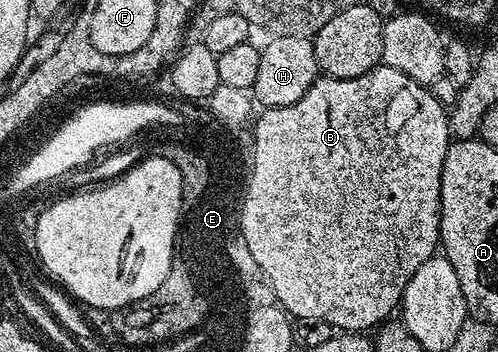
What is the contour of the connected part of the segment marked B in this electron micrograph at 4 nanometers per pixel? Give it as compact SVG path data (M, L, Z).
M383 64L371 70L369 74L363 74L357 78L329 78L327 76L317 77L316 83L308 89L306 96L302 96L302 100L298 100L289 106L282 108L274 108L273 110L265 109L264 115L257 117L254 122L254 137L252 140L252 163L251 174L248 176L247 194L244 200L244 206L241 208L240 216L240 232L243 236L246 247L249 248L250 255L257 261L258 267L265 276L266 282L272 286L273 292L276 293L276 301L288 311L293 319L313 318L314 320L329 322L340 332L368 332L368 329L379 327L385 321L384 318L392 309L401 305L404 289L406 284L414 276L414 272L418 272L418 268L422 268L422 264L426 264L426 260L430 260L440 246L440 177L442 176L442 168L446 160L446 152L450 145L450 114L446 107L434 97L429 87L423 86L420 82L415 82L410 76L406 76L402 72L398 72L394 68Z

